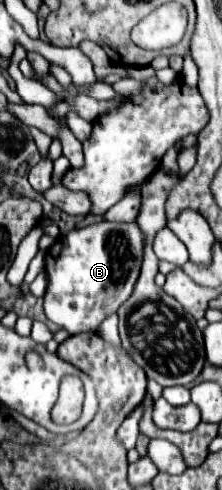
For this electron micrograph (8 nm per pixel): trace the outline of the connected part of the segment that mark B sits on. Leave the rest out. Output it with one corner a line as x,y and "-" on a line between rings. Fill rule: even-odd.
101,220
57,238
45,252
47,292
43,310
47,320
69,334
97,332
99,324
131,296
141,270
141,256
141,230
135,222
113,224

